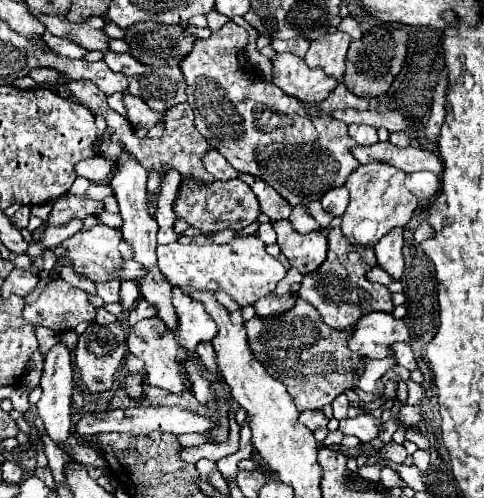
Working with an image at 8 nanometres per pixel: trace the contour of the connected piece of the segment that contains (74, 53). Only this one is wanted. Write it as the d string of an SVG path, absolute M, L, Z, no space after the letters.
M49 31L43 33L43 41L49 45L51 51L55 51L57 55L69 57L69 59L83 59L83 55L87 53L87 51L81 49L77 43L73 43L73 41L65 41L65 39L61 39L61 37L55 37L55 35L49 33Z

